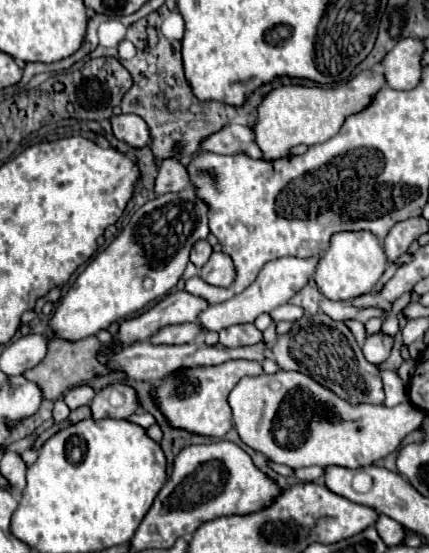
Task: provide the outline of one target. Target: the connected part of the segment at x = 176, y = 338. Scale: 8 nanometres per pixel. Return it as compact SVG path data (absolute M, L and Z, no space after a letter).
M181 323L181 325L167 325L155 335L149 337L153 345L183 345L193 339L201 339L201 327L197 323Z

